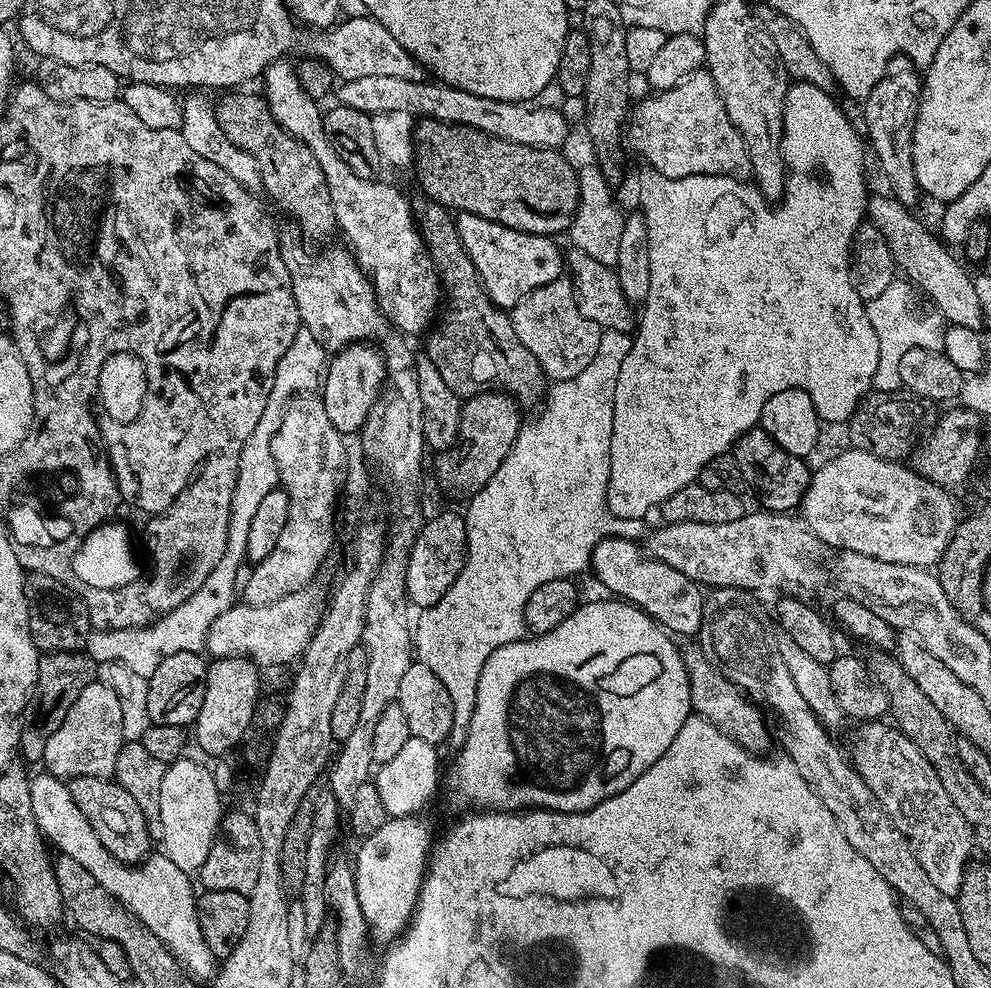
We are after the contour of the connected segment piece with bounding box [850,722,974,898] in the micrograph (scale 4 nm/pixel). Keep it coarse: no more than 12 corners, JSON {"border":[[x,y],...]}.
{"border":[[888,722],[850,748],[860,777],[942,894],[974,837],[934,766]]}

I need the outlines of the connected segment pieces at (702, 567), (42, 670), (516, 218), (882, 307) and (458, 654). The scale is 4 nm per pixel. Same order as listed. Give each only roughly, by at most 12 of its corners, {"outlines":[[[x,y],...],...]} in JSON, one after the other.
{"outlines":[[[792,514],[665,523],[655,560],[709,589],[816,588],[822,543]],[[87,651],[45,652],[19,755],[43,761],[78,694],[96,680]],[[419,119],[427,199],[559,237],[578,172],[555,148]],[[897,278],[867,301],[875,391],[901,387],[906,350],[943,349],[946,321]],[[601,331],[467,501],[468,555],[414,620],[415,659],[474,712],[526,598],[641,521],[608,508],[614,386]]]}

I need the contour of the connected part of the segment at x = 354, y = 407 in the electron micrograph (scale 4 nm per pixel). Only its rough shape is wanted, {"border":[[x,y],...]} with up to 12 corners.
{"border":[[364,342],[341,348],[322,377],[322,415],[359,433],[386,365]]}

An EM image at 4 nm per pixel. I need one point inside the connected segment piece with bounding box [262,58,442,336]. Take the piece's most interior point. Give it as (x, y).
(379, 229)

